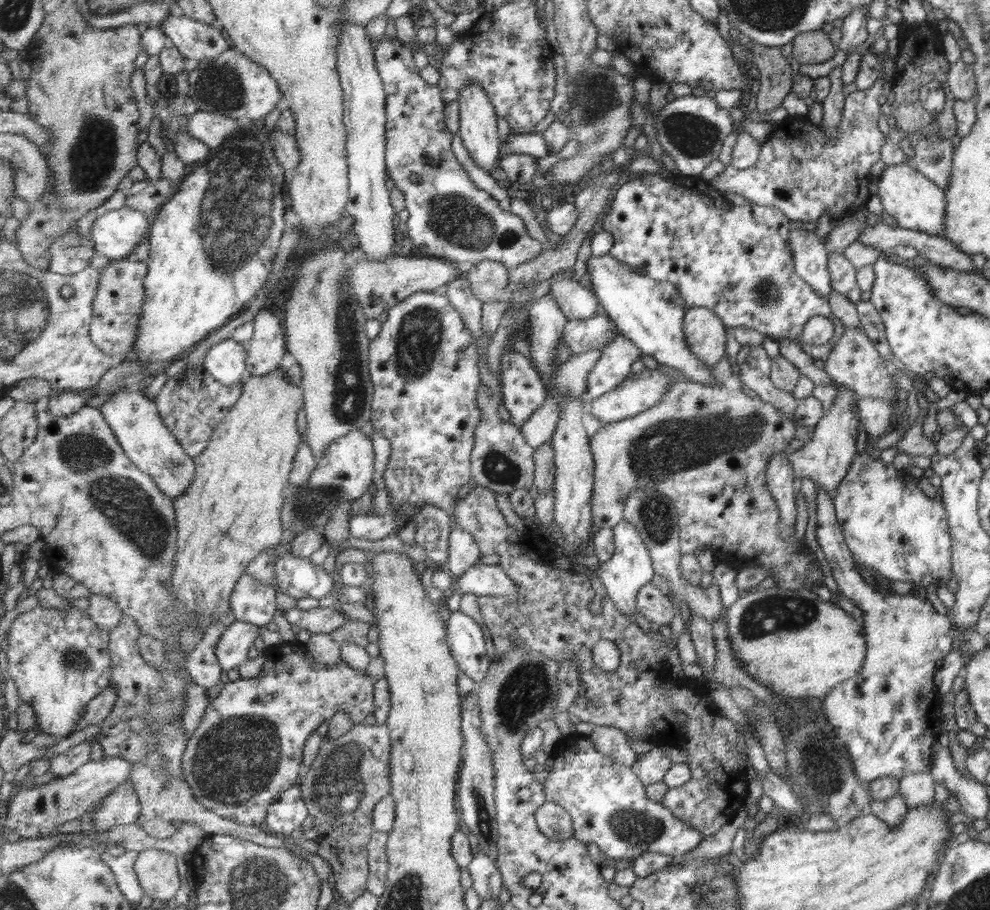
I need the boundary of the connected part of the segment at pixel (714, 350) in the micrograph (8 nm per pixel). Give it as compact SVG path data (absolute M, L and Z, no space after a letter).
M703 307L689 309L684 318L685 338L691 352L709 368L725 354L723 325L716 313Z

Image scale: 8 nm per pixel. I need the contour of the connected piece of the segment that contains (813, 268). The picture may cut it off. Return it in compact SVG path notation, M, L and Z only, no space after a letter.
M794 225L788 230L788 242L793 261L793 270L821 298L828 299L830 287L829 273L826 269L827 248L815 233L802 230Z

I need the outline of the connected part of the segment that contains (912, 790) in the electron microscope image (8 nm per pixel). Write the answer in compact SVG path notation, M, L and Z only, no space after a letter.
M930 771L902 776L898 780L898 793L902 796L907 810L917 808L934 800L934 782Z

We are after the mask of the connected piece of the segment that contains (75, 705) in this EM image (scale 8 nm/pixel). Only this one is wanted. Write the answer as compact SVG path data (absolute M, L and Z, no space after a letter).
M40 604L22 612L12 623L8 634L6 662L10 678L16 685L21 702L30 705L38 718L38 731L49 734L59 742L74 733L82 714L102 692L109 688L112 679L110 632L91 619L88 612L74 607L57 610Z

